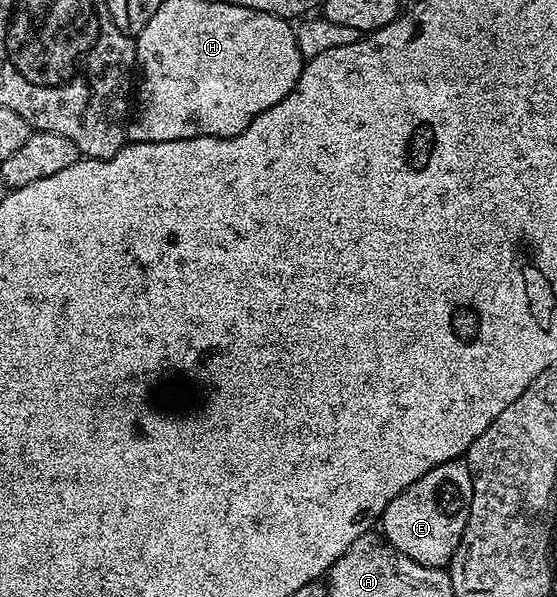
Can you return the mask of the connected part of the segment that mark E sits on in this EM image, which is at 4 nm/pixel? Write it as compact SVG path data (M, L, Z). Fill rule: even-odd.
M455 457L449 462L441 462L435 468L426 470L423 476L415 480L415 484L403 488L403 492L399 492L399 496L395 496L391 504L387 504L387 508L379 519L380 533L385 541L399 552L403 552L403 556L424 566L448 567L449 562L453 559L455 548L459 548L459 540L465 531L472 495L473 476L469 473L468 461Z

